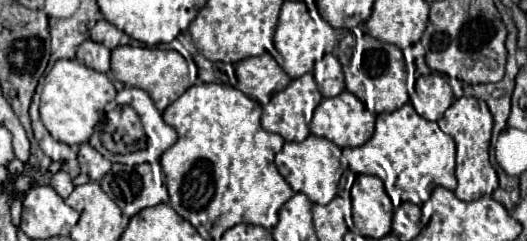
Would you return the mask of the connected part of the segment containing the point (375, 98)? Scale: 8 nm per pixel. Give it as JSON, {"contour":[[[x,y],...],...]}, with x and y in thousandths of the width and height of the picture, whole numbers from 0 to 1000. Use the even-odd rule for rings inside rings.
{"contour":[[[691,124],[660,133],[638,207],[638,232],[649,266],[653,315],[657,315],[657,373],[672,382],[691,440],[698,440],[710,473],[725,465],[748,465],[759,440],[774,423],[774,382],[770,382],[770,266],[763,207],[751,199],[748,183],[721,174],[706,158]]]}

